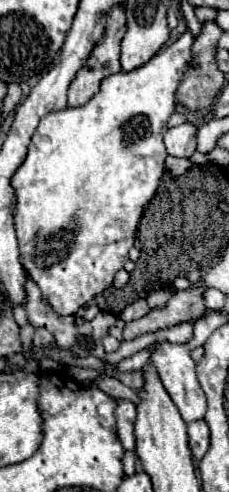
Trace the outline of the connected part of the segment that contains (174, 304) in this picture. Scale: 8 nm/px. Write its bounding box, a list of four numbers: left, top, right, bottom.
[123,280,205,340]

